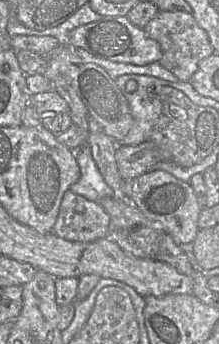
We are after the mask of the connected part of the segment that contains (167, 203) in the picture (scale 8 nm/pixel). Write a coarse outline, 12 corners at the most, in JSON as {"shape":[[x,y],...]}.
{"shape":[[153,170],[125,180],[126,199],[192,243],[203,207],[190,183]]}

